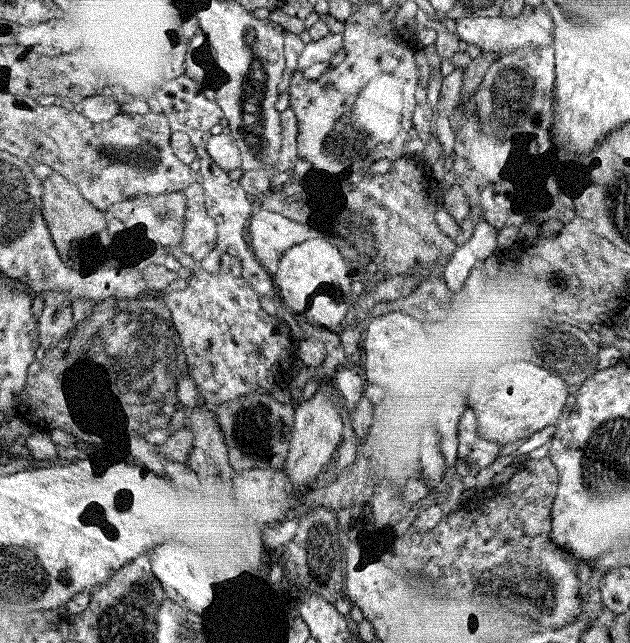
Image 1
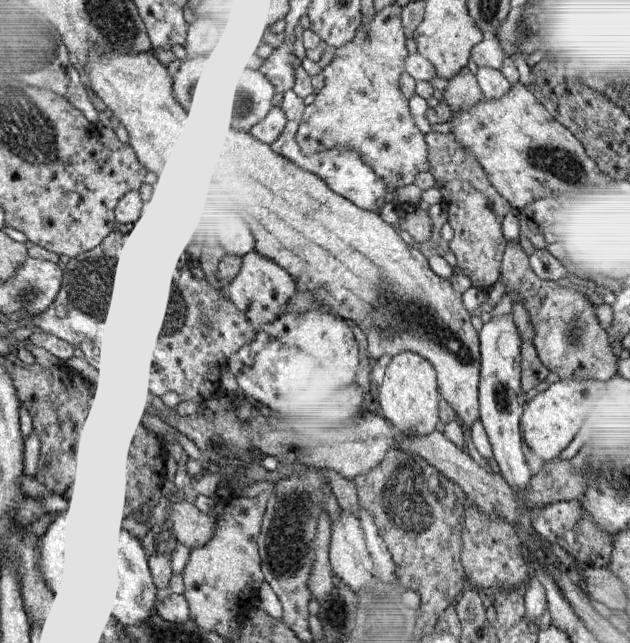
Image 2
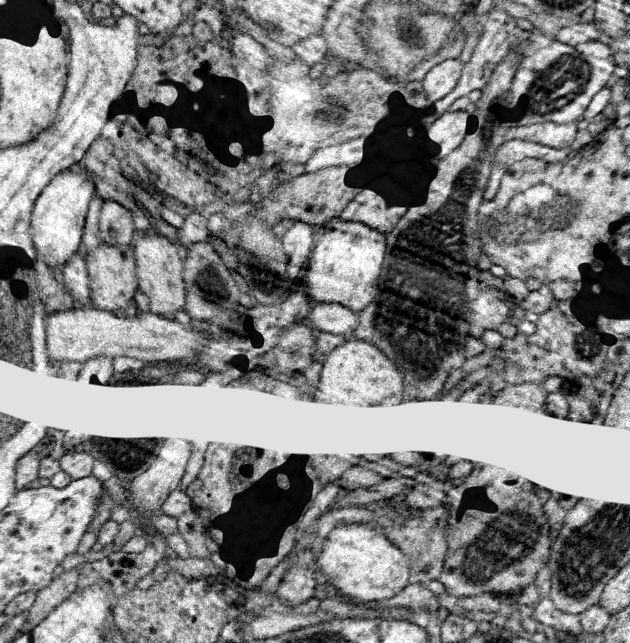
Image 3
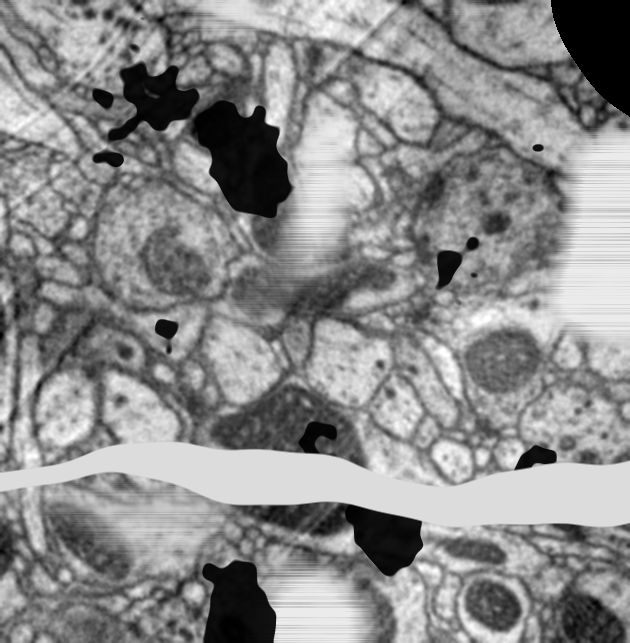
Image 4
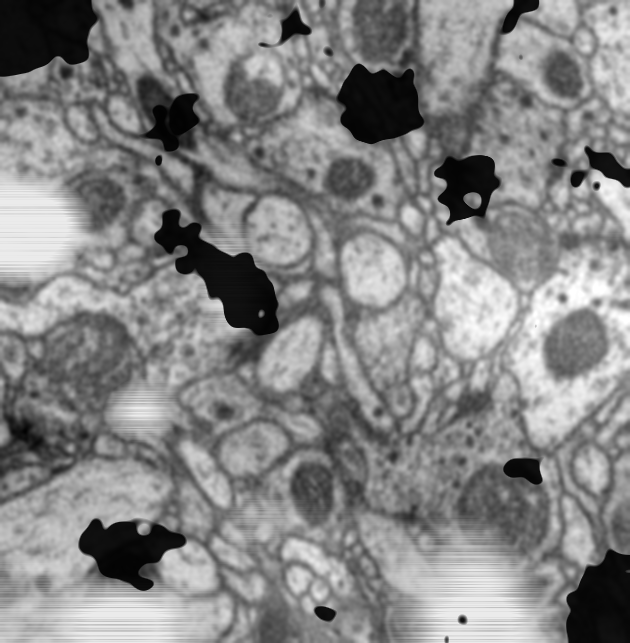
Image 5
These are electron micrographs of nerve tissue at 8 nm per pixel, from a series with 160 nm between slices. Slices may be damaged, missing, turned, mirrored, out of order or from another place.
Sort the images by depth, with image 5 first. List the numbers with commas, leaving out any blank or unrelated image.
5, 1, 3, 4, 2

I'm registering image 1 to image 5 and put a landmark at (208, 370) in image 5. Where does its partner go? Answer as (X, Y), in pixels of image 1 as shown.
(259, 400)

